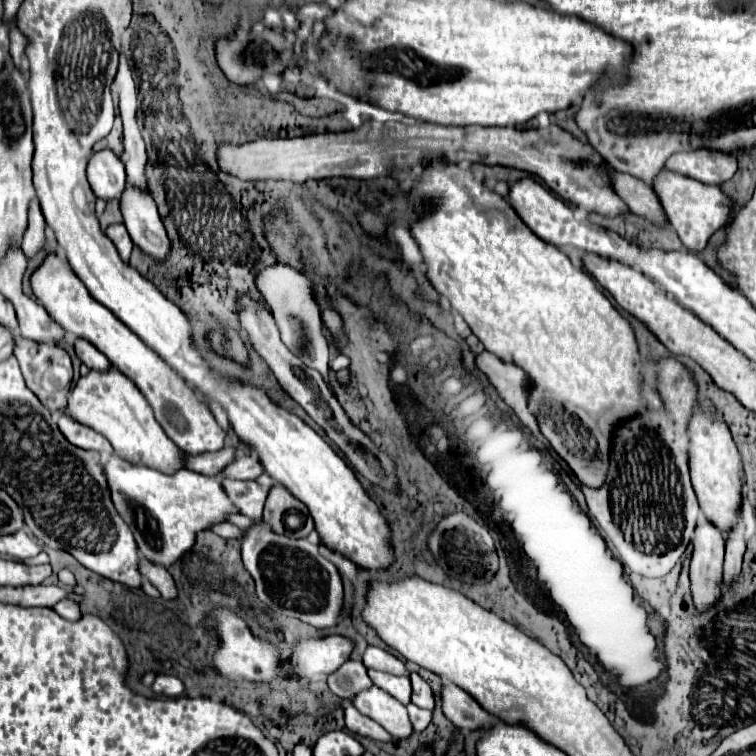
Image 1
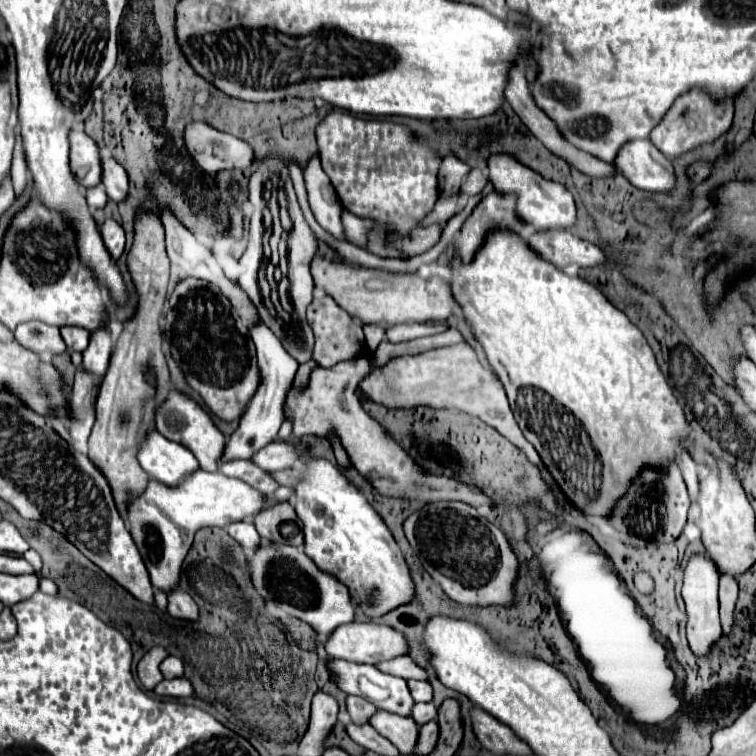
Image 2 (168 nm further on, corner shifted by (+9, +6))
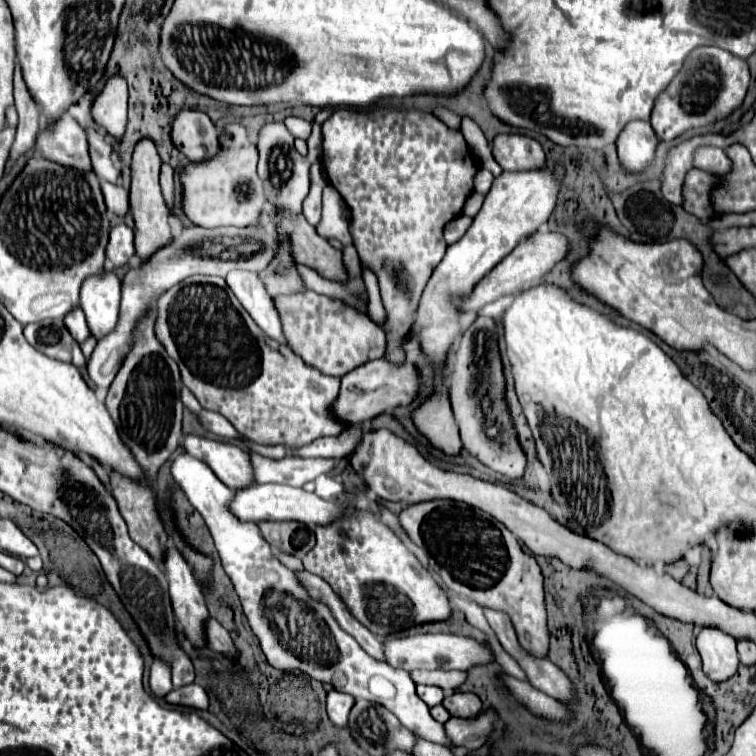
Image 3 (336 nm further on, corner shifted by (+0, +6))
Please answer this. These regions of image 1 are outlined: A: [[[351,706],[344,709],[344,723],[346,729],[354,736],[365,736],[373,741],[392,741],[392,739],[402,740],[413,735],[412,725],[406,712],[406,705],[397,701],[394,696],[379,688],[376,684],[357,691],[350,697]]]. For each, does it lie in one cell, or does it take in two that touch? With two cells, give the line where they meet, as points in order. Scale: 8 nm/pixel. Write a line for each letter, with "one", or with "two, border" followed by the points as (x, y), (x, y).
A: two, border (351, 705), (354, 705), (374, 719), (392, 738)

